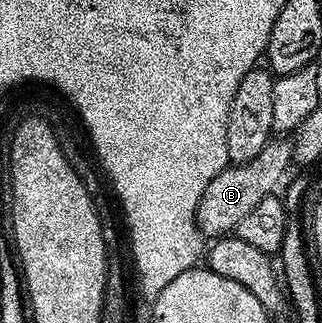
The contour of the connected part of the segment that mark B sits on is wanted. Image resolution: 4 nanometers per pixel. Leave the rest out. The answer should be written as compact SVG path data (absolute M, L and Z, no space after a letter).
M276 137L269 141L258 153L258 157L241 164L231 164L218 173L214 180L206 185L205 192L198 203L196 210L196 227L206 239L224 238L231 234L240 221L258 205L267 195L277 190L276 186L285 182L284 174L288 166L294 163L294 147L284 137Z

